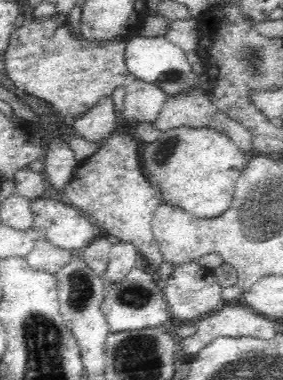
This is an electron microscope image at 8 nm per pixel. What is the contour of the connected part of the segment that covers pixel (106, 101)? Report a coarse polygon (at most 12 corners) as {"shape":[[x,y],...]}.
{"shape":[[111,95],[81,113],[73,133],[87,143],[101,143],[117,131]]}

